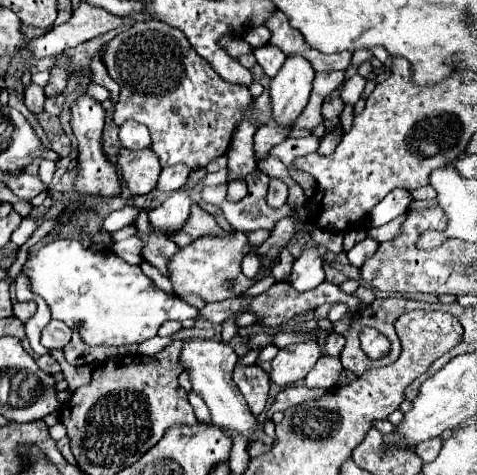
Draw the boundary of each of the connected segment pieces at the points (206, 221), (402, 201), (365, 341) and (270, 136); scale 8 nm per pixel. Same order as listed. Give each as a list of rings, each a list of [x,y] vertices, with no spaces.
[[[191,206],[191,218],[187,224],[173,236],[173,240],[183,248],[195,242],[195,238],[203,236],[227,236],[227,232],[215,222],[215,218],[207,212],[203,212],[199,206]]]
[[[393,190],[389,192],[367,216],[367,222],[365,222],[365,228],[379,228],[387,222],[391,222],[393,218],[397,218],[399,214],[407,212],[409,210],[409,202],[411,202],[411,196],[407,190]]]
[[[363,328],[359,332],[359,336],[361,336],[361,346],[363,346],[363,350],[365,350],[367,356],[371,356],[371,358],[377,360],[377,358],[381,358],[381,356],[387,354],[389,340],[383,334],[379,334],[375,328]]]
[[[267,122],[255,132],[255,156],[257,160],[267,158],[267,150],[287,138],[287,128],[281,128],[277,122]]]

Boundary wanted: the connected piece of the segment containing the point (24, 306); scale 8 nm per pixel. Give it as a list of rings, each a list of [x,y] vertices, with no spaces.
[[[15,302],[13,304],[13,314],[21,320],[21,322],[27,322],[37,310],[37,304],[35,302]]]

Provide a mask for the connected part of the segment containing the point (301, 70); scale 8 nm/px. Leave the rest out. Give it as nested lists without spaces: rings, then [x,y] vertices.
[[[289,56],[271,82],[273,118],[291,126],[309,102],[315,70],[303,56]]]

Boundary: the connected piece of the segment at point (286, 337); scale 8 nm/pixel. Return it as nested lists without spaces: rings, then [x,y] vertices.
[[[315,330],[309,332],[309,334],[283,334],[283,332],[277,332],[277,334],[273,336],[273,344],[275,344],[277,348],[285,348],[285,346],[291,346],[291,344],[295,344],[295,342],[299,342],[299,340],[307,340],[307,338],[311,338],[311,336],[317,336],[317,332],[315,332]]]

